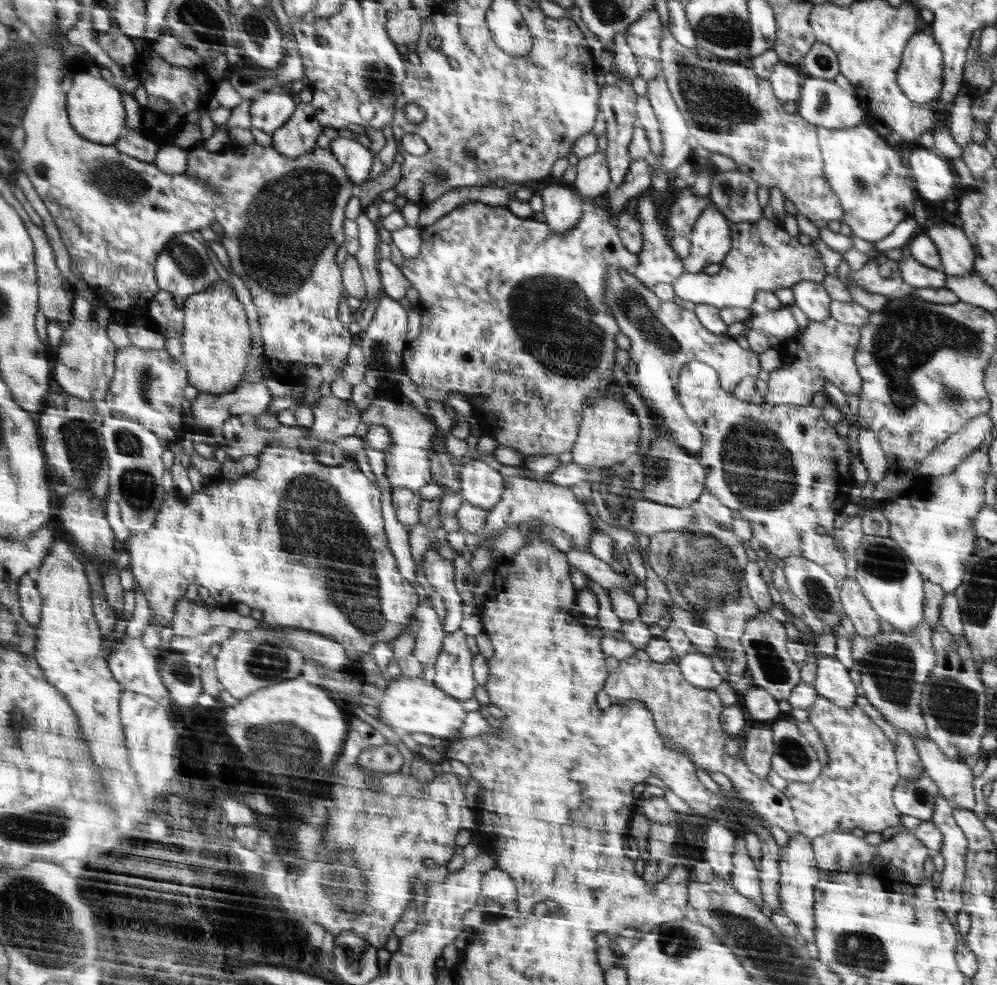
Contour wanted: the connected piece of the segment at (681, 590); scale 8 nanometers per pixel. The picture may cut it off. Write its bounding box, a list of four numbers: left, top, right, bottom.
[649,516,766,696]

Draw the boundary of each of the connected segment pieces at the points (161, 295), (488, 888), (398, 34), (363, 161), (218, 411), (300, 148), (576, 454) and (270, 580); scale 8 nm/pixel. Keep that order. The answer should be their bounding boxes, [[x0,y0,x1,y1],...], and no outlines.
[[150,289,185,338],[475,866,518,910],[387,6,424,44],[329,134,372,187],[191,382,274,434],[271,103,323,159],[570,397,640,471],[129,438,419,668]]

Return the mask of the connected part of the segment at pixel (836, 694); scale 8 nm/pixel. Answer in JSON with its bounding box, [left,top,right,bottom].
[813,655,861,706]

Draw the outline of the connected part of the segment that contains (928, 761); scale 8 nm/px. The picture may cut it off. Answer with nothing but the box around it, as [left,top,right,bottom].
[914,736,976,810]

